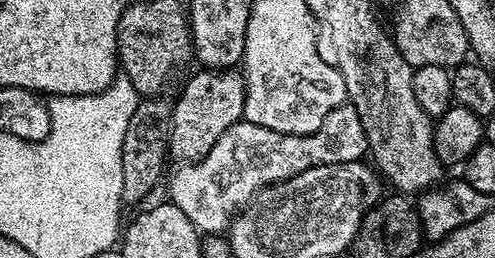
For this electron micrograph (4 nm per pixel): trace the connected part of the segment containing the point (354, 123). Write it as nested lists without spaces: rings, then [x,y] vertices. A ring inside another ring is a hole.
[[[351,103],[335,107],[323,127],[311,135],[283,135],[242,119],[219,135],[215,147],[207,151],[204,159],[182,164],[168,174],[168,200],[202,234],[221,235],[265,186],[278,185],[315,167],[360,161],[368,148],[363,123]]]

